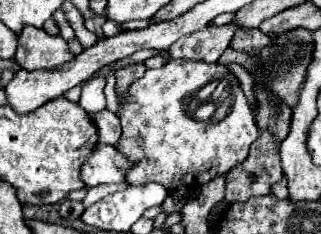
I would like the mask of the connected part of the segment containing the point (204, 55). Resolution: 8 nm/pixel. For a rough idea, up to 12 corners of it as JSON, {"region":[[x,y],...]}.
{"region":[[234,21],[178,39],[172,59],[216,63],[240,25]]}

